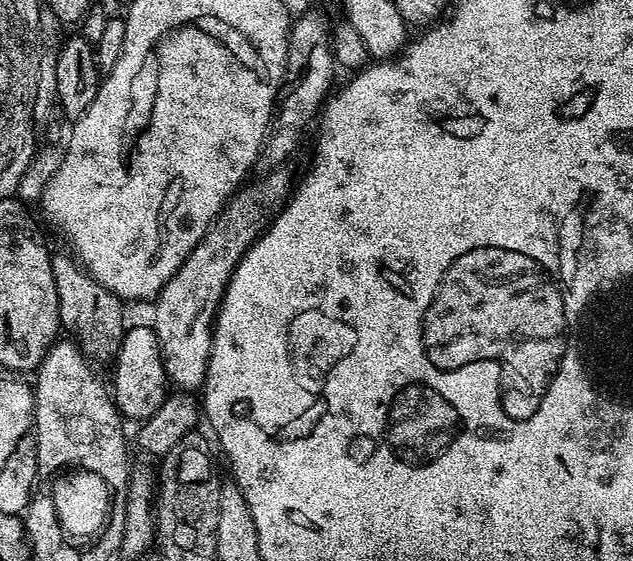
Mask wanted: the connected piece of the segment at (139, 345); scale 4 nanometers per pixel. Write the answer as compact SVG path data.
M136 324L124 333L124 341L114 361L116 373L110 376L110 388L114 393L116 407L120 409L121 417L129 421L143 422L149 420L162 406L162 402L170 395L168 375L164 369L164 358L160 351L160 343L155 331L144 324Z

